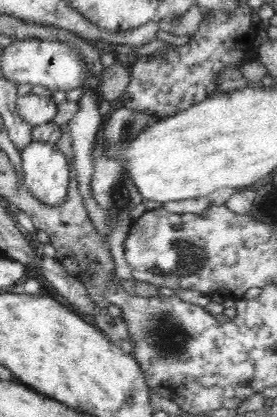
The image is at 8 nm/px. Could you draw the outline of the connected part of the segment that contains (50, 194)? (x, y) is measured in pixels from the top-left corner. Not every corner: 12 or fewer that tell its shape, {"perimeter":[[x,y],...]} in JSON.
{"perimeter":[[31,141],[21,153],[24,186],[61,205],[71,181],[55,144]]}

